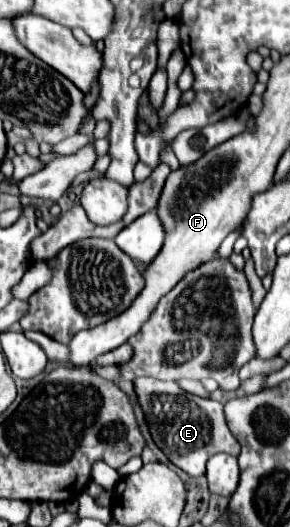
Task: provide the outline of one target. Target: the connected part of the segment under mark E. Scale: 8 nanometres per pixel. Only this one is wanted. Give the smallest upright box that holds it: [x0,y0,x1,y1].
[133,377,239,475]

